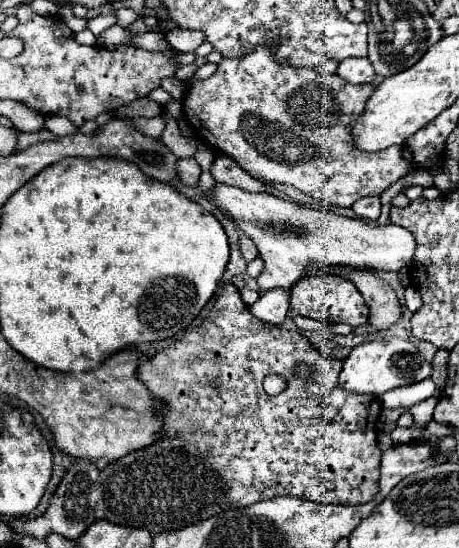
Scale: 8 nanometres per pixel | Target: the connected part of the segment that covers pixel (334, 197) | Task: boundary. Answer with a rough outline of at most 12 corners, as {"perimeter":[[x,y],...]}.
{"perimeter":[[224,57],[182,107],[252,177],[352,207],[411,170],[364,153],[374,83]]}

